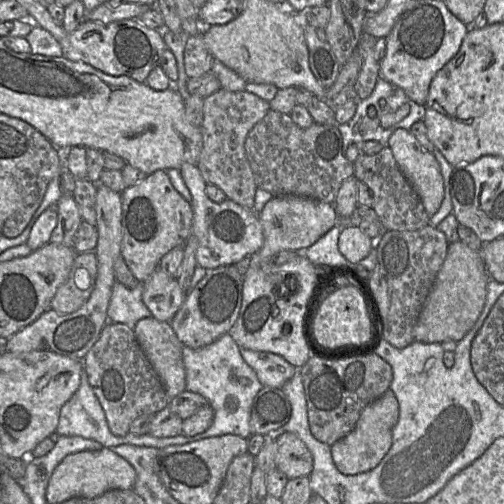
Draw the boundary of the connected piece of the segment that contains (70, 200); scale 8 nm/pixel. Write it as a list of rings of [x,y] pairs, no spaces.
[[[63,194],[57,202],[57,224],[50,242],[73,247],[74,236],[83,219],[73,195]]]

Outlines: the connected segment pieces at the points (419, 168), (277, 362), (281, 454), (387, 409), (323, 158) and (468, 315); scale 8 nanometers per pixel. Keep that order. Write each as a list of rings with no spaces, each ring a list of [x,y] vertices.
[[[403,128],[395,130],[388,140],[393,156],[431,217],[444,199],[444,182],[435,156],[416,137]]]
[[[240,348],[240,353],[244,361],[255,371],[263,386],[282,388],[299,371],[283,357],[272,352]]]
[[[280,431],[274,437],[278,446],[276,469],[288,479],[309,477],[313,469],[313,456],[305,443],[292,432]]]
[[[392,390],[367,405],[354,429],[343,439],[331,445],[331,455],[338,471],[344,475],[355,475],[374,469],[392,445],[392,431],[399,418],[399,403]]]
[[[269,109],[267,114],[249,131],[245,140],[246,157],[250,163],[257,187],[275,195],[298,195],[334,203],[341,184],[354,176],[354,164],[342,153],[342,136],[338,124],[313,124],[307,128],[296,125],[290,114]]]
[[[461,240],[450,243],[446,258],[413,328],[414,341],[460,341],[474,326],[484,308],[489,280],[481,251],[469,248]]]

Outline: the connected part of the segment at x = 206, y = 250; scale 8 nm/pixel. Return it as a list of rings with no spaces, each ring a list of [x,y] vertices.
[[[183,163],[179,170],[192,196],[192,234],[198,240],[196,261],[199,266],[213,269],[225,265],[235,265],[262,247],[264,243],[262,226],[258,214],[254,210],[245,209],[228,198],[220,203],[212,201],[205,192],[207,183],[195,164]]]

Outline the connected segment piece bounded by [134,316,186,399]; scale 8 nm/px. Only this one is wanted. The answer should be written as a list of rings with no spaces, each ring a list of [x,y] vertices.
[[[153,316],[140,319],[134,328],[136,339],[146,358],[159,377],[168,399],[186,390],[186,372],[183,363],[183,344],[169,322],[162,322]]]

